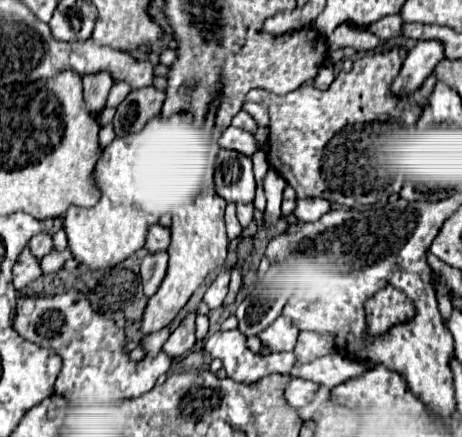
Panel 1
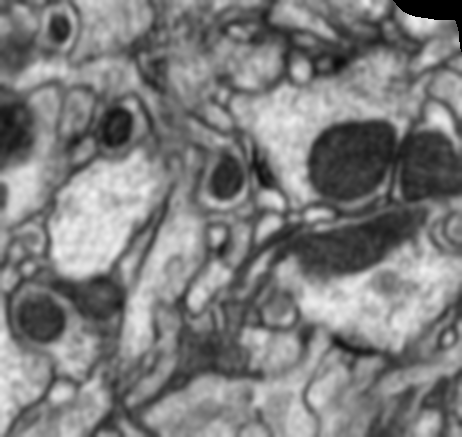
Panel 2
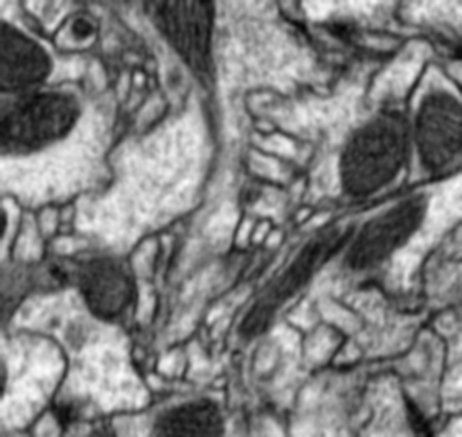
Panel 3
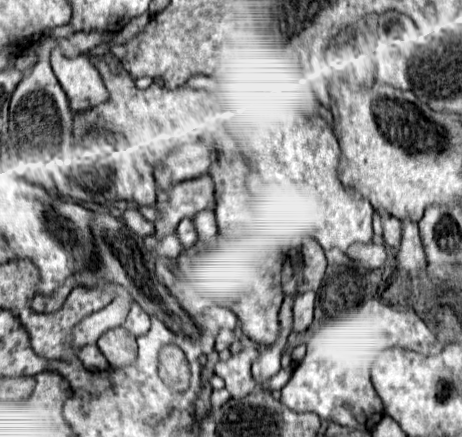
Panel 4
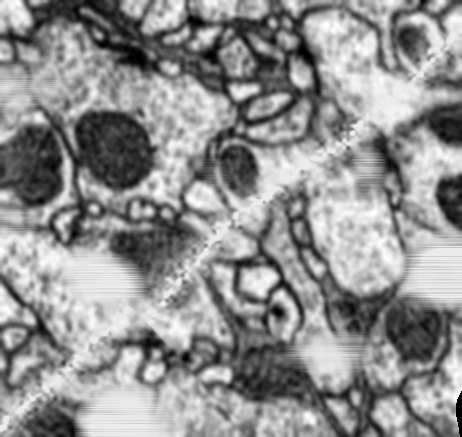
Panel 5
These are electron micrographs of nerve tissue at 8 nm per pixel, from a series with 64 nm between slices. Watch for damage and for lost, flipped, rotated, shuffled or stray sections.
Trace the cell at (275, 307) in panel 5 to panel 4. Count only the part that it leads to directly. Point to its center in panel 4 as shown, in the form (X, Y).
(268, 366)

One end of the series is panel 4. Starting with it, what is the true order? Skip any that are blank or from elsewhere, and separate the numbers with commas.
4, 3, 1, 2, 5

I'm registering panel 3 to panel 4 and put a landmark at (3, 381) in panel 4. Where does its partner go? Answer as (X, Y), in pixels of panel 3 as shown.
(431, 383)

